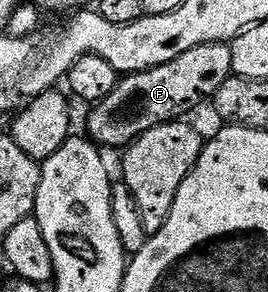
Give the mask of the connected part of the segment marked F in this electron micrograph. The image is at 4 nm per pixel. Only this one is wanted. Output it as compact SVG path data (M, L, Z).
M229 43L196 46L196 50L188 50L188 54L180 54L180 58L164 62L164 66L123 75L116 90L112 90L108 98L89 109L90 117L86 120L89 139L103 149L125 149L148 130L177 121L197 104L205 100L207 103L231 75L232 54Z

